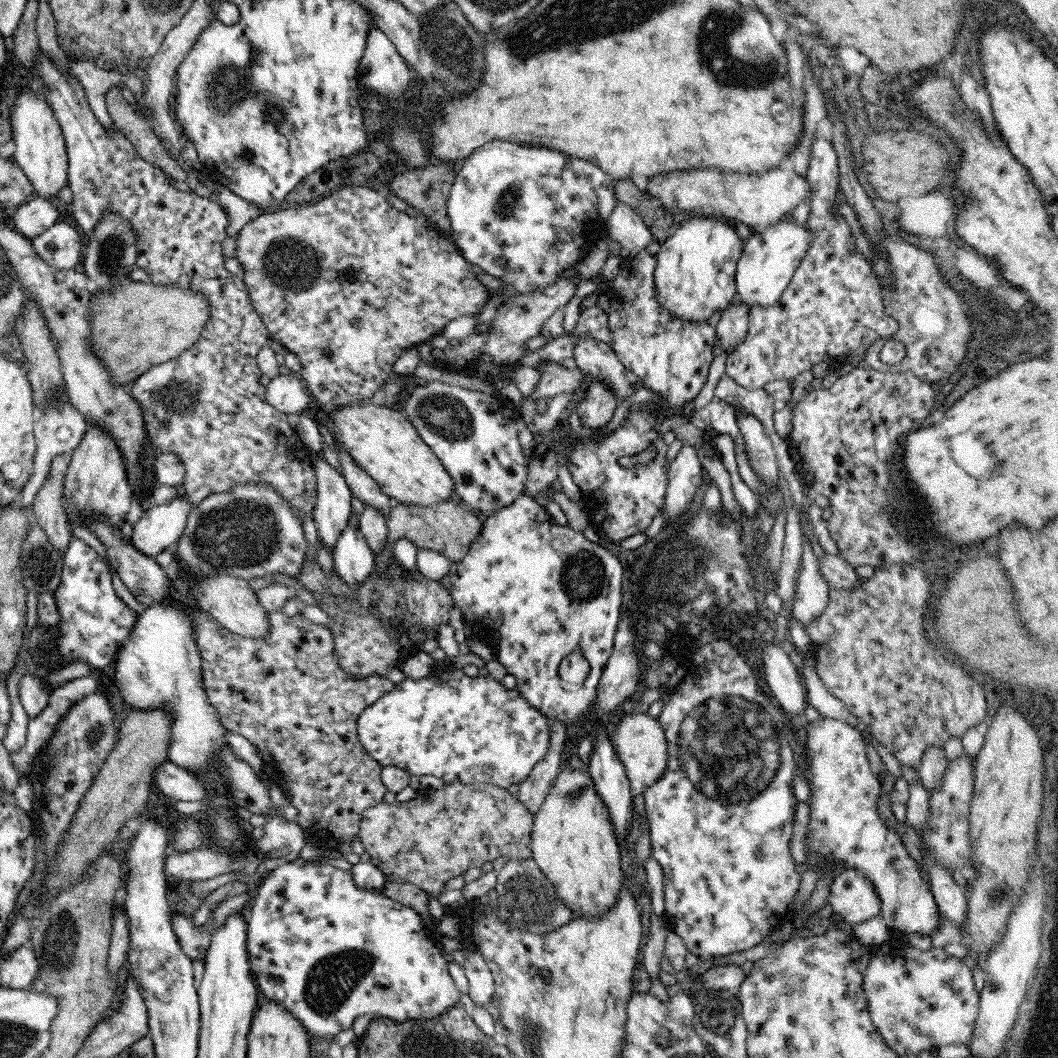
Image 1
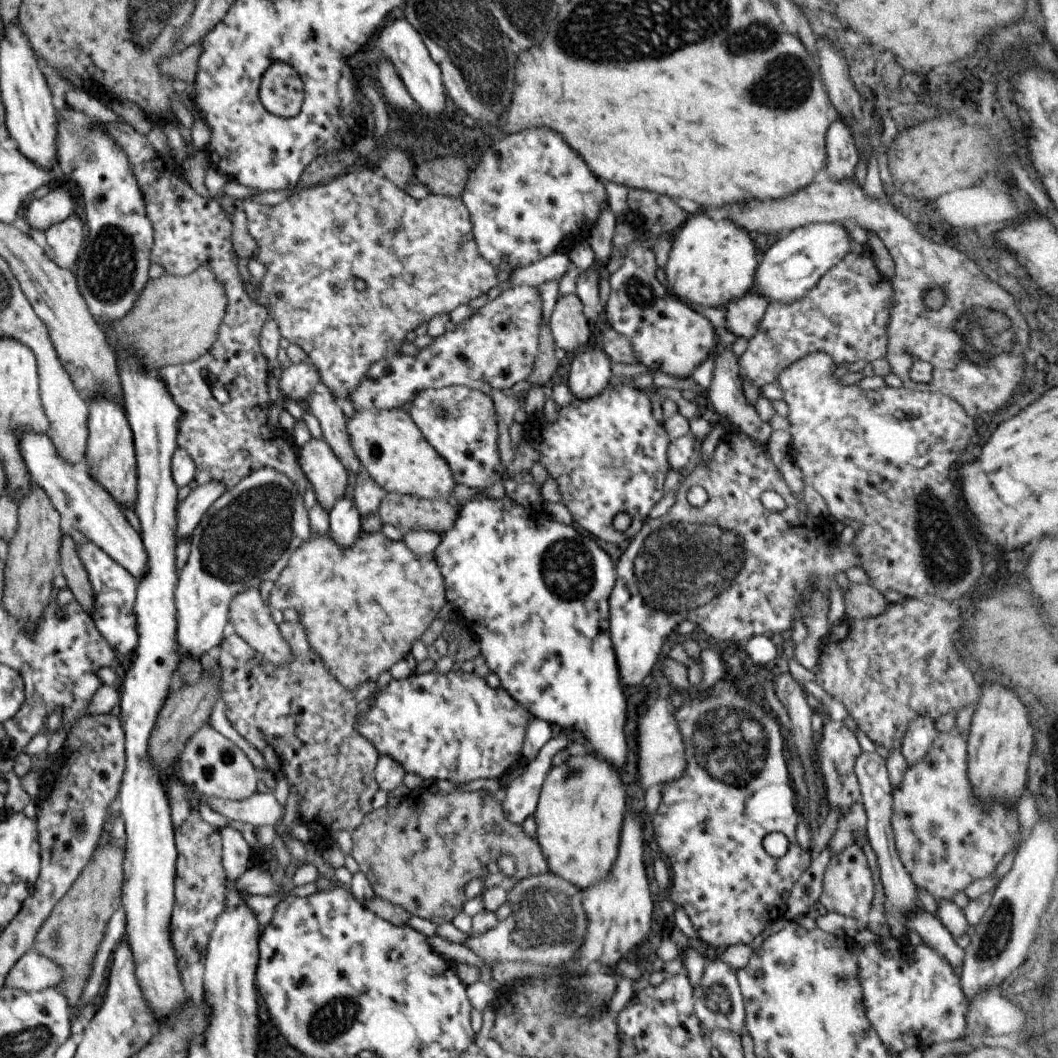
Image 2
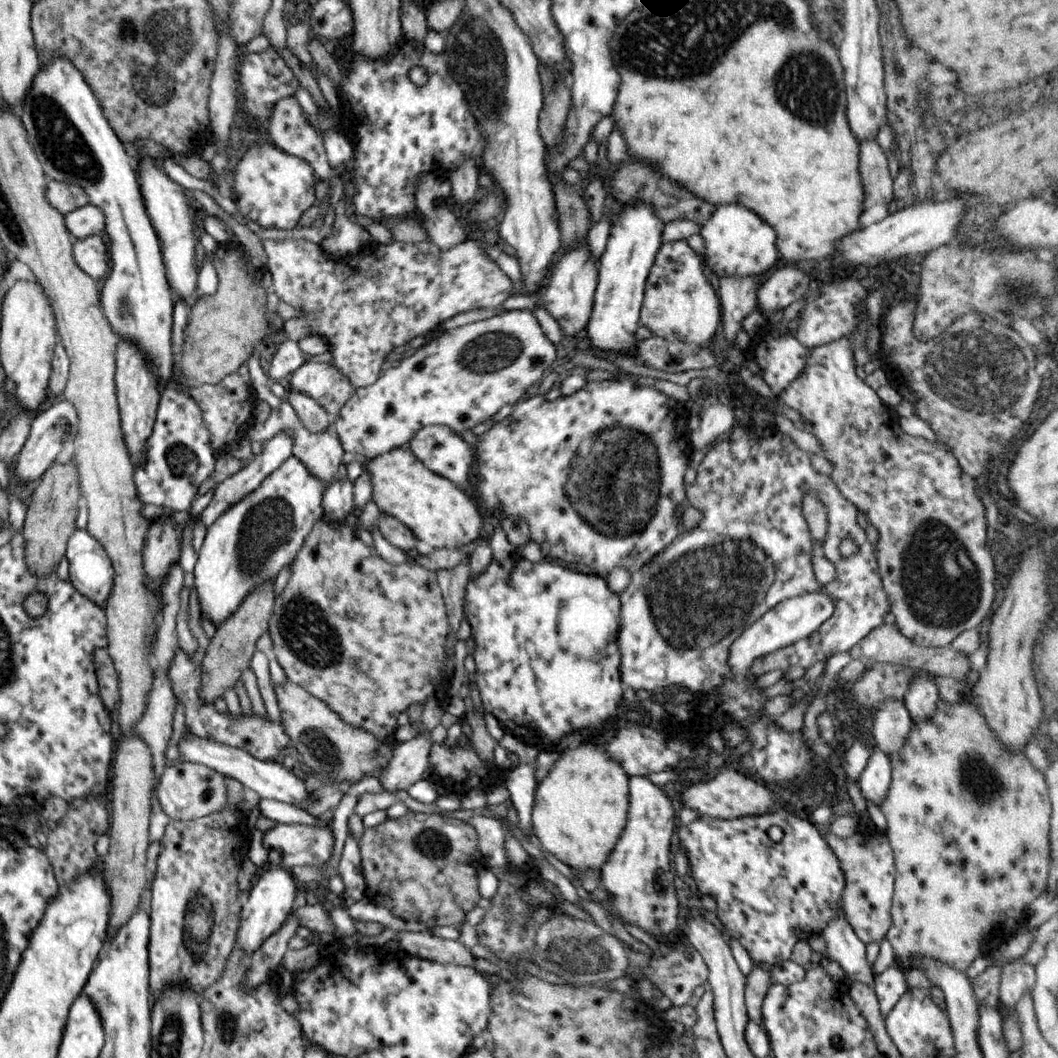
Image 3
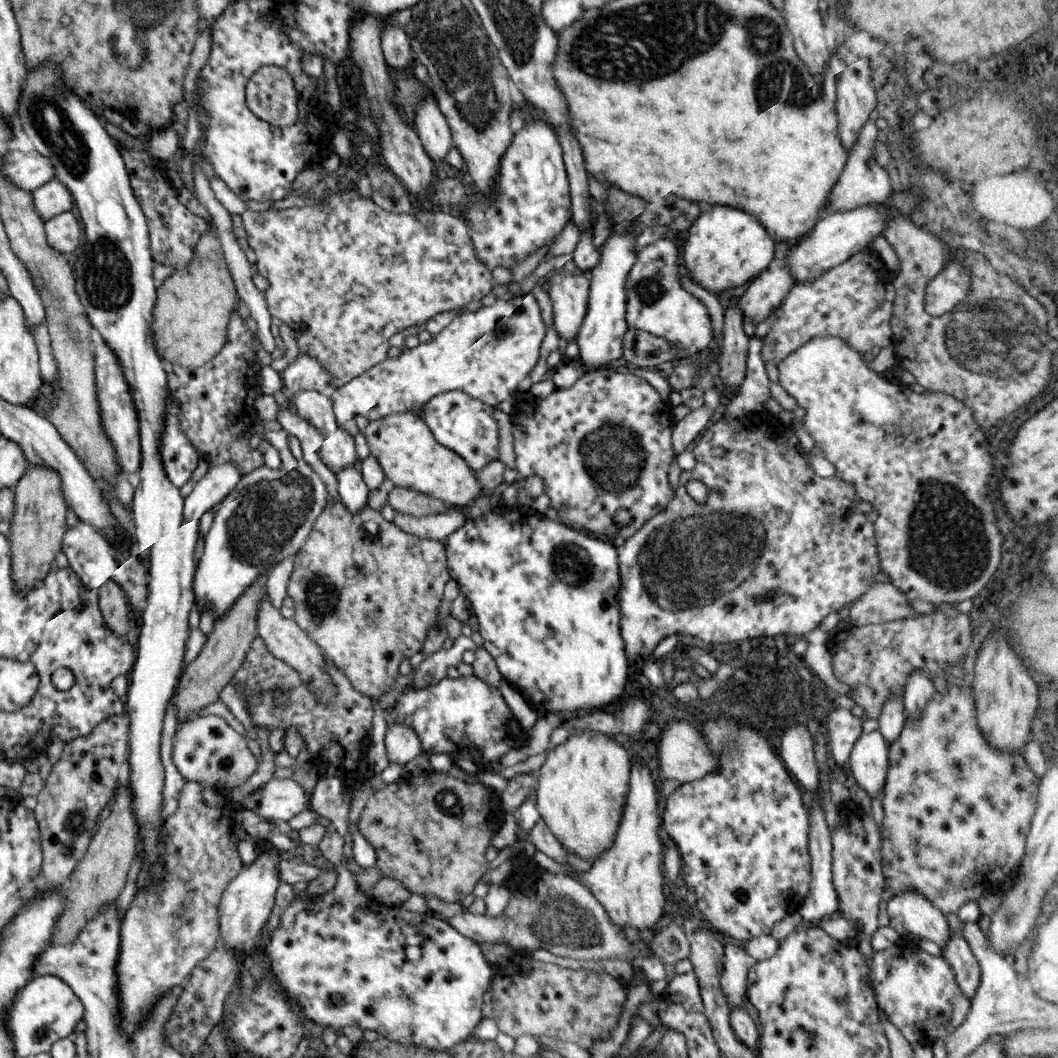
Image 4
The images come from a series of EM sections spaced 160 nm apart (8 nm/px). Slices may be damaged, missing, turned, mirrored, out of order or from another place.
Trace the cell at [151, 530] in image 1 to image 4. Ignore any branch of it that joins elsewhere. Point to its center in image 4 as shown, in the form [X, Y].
[220, 481]

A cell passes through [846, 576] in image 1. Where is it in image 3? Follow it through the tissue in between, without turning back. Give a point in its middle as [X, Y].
[885, 645]

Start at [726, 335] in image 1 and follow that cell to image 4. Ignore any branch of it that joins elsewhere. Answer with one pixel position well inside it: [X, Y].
[766, 291]

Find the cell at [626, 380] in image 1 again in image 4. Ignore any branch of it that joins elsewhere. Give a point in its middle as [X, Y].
[571, 293]

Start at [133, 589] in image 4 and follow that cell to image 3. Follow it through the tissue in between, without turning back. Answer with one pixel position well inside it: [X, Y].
[91, 570]

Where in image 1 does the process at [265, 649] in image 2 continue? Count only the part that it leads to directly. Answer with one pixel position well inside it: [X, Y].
[230, 600]

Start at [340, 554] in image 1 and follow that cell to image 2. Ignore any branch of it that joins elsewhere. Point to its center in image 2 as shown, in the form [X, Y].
[345, 519]

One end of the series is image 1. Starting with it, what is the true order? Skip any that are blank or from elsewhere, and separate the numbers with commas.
1, 2, 4, 3

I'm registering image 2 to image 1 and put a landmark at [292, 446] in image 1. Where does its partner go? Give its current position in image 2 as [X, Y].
[297, 449]

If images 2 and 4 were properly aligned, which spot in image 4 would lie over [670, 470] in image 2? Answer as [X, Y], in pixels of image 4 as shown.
[679, 467]

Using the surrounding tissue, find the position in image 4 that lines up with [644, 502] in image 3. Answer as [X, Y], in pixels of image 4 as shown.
[637, 474]

